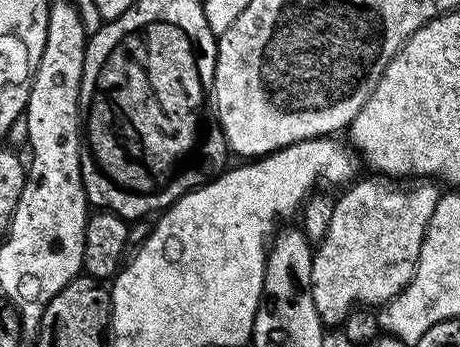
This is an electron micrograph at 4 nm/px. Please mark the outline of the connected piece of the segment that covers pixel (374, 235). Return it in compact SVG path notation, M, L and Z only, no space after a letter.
M369 175L366 181L358 180L356 183L350 184L344 190L345 194L338 196L334 203L334 211L331 216L330 227L327 229L326 238L323 239L321 245L316 246L313 254L313 266L311 267L311 287L315 299L315 311L319 311L321 316L322 326L330 327L329 325L340 326L344 322L345 316L352 309L358 307L380 307L392 299L395 295L399 295L407 287L407 283L411 283L411 279L415 275L415 267L419 259L419 251L423 247L423 239L427 231L427 223L431 223L431 215L435 211L435 203L440 199L442 190L436 189L436 184L433 183L413 183L410 189L404 189L404 184L398 183L393 179L382 179L377 175Z

